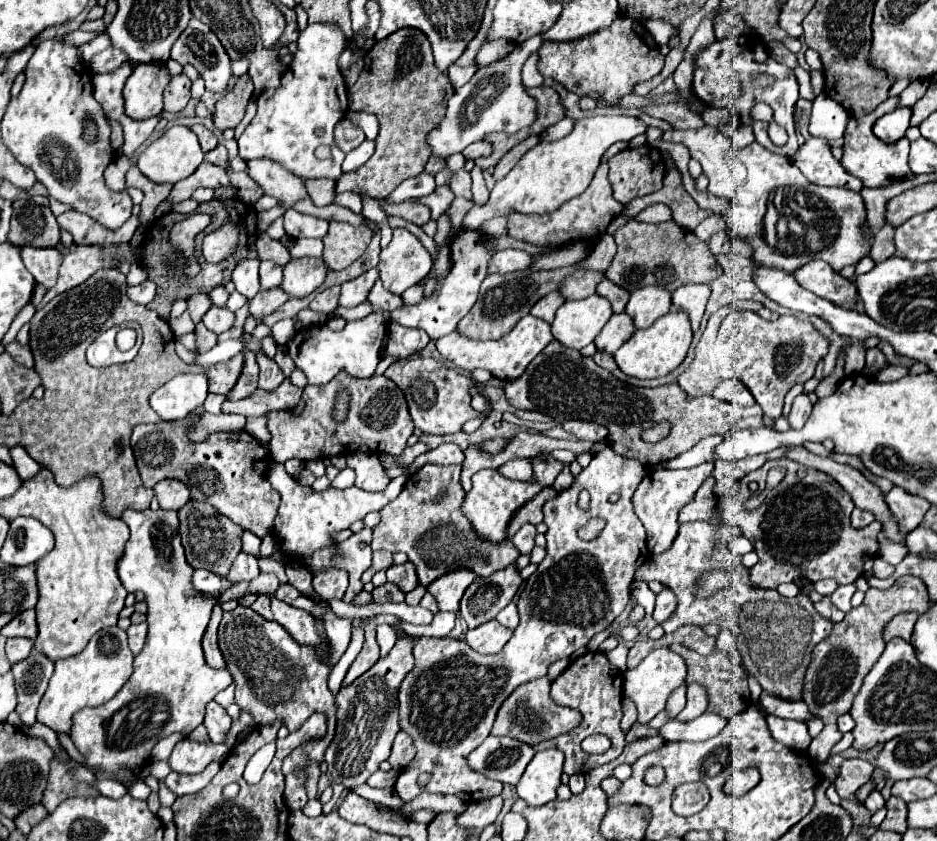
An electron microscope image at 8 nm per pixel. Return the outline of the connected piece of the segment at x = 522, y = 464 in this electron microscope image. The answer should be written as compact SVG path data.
M513 459L513 461L507 461L505 465L499 467L499 471L501 471L505 477L519 479L519 481L527 481L527 479L531 479L531 475L533 475L529 459Z

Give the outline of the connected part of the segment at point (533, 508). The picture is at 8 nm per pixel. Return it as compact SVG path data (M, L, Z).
M545 489L545 491L541 491L535 499L531 499L531 503L527 503L525 507L521 507L521 509L515 513L515 517L511 519L511 523L509 523L509 529L507 529L509 537L513 537L525 523L539 525L539 523L543 521L543 505L545 505L549 499L553 499L555 495L557 495L555 489Z

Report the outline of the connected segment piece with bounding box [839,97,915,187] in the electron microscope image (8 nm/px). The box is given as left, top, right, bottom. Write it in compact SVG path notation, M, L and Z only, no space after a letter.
M893 97L893 99L887 99L885 103L881 103L871 115L865 115L865 117L849 117L847 121L847 129L845 129L845 143L843 143L843 157L841 157L841 165L847 173L855 175L861 179L863 187L887 187L891 183L897 183L897 181L903 181L903 179L913 179L915 175L911 173L909 165L907 165L907 155L909 155L910 141L903 137L893 145L887 145L883 141L879 141L873 131L871 131L871 125L885 113L889 111L895 111L897 107L897 101L899 97Z

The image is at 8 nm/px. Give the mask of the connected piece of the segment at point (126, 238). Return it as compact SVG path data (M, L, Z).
M65 211L63 215L57 217L57 221L73 235L73 243L95 245L95 247L107 247L111 243L129 243L135 229L141 223L137 215L131 215L131 219L127 219L119 229L111 231L111 229L105 229L95 219L91 219L89 215L83 215L77 211Z

